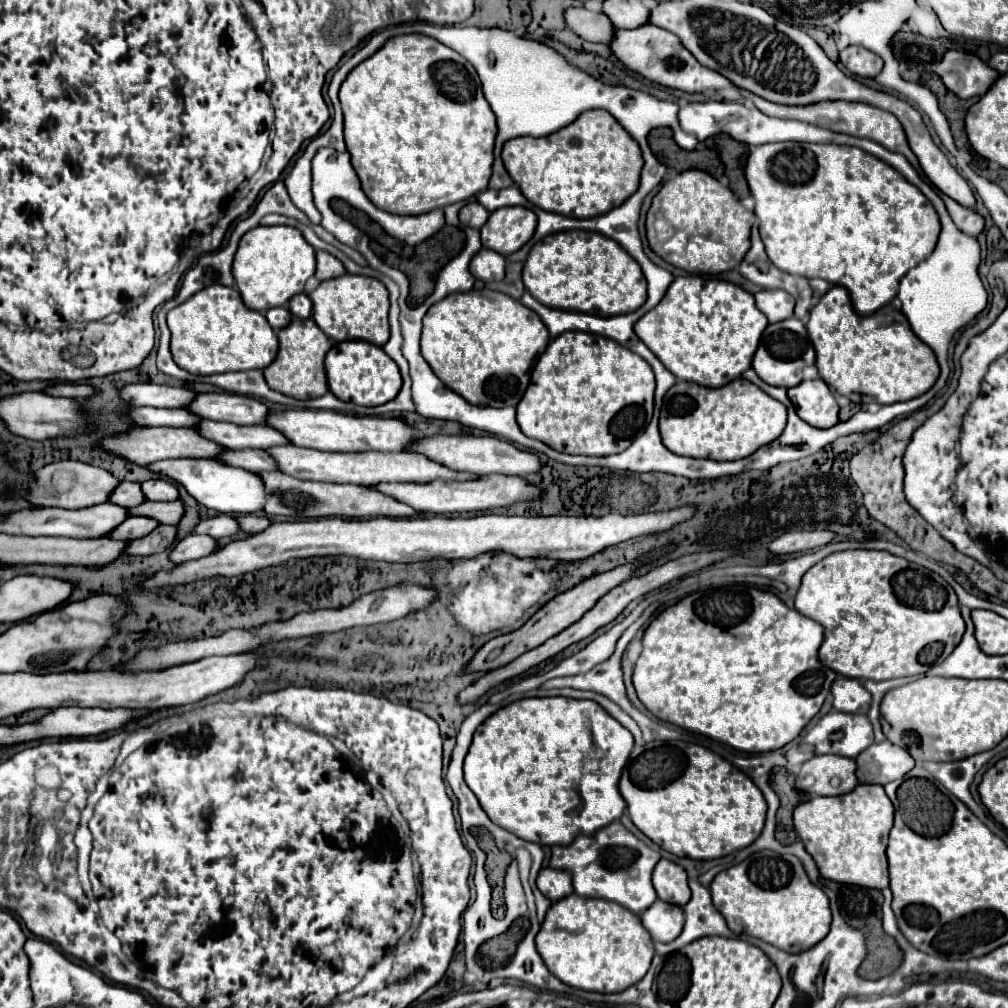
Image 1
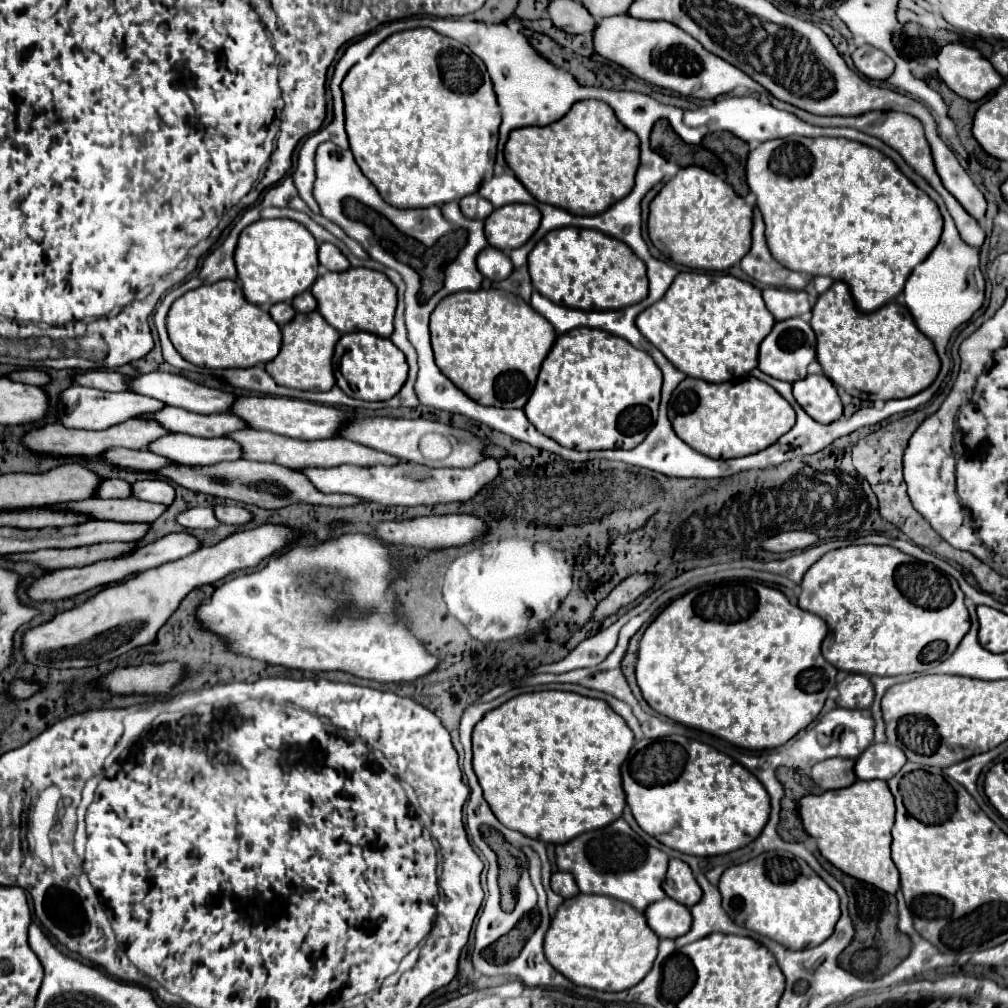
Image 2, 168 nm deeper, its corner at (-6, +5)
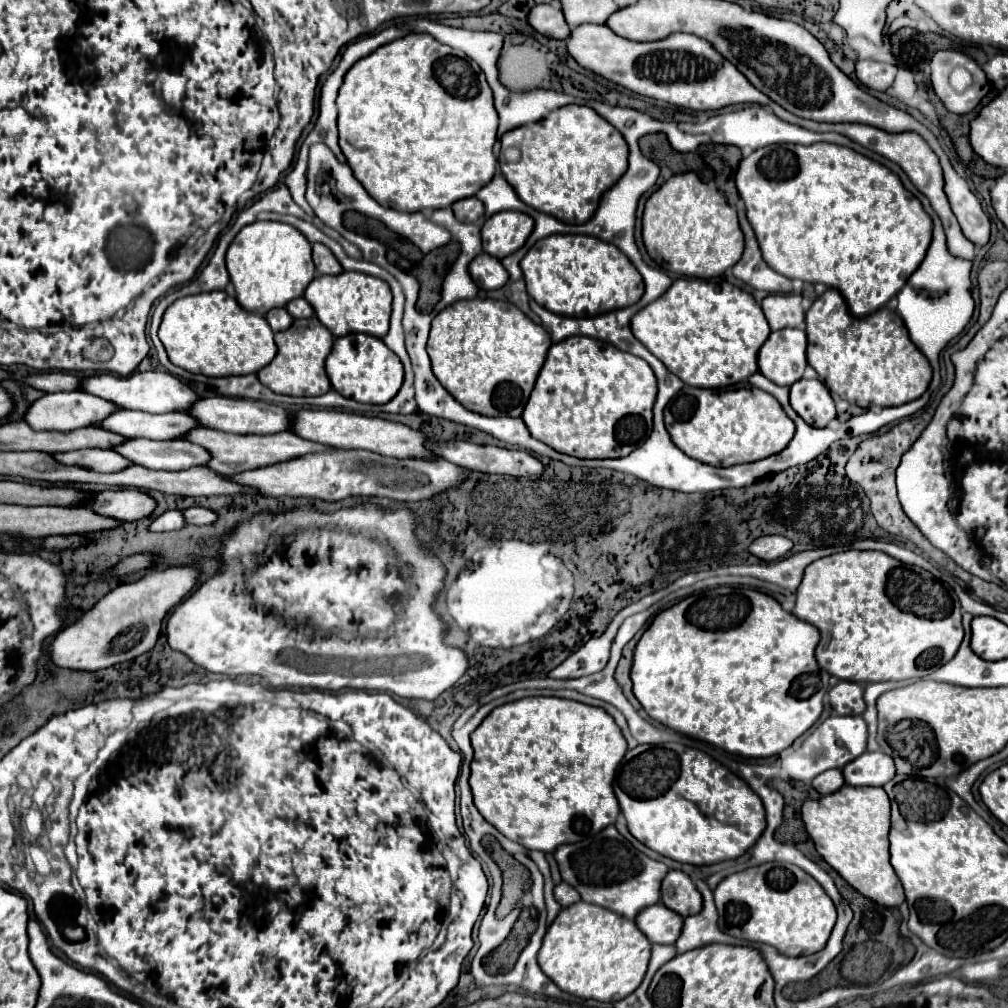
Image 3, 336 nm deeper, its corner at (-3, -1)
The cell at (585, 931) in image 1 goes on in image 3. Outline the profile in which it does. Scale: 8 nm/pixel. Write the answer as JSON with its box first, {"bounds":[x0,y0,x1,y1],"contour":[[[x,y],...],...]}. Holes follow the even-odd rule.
{"bounds":[539,902,651,1002],"contour":[[[575,902],[563,908],[557,914],[557,920],[553,920],[553,924],[549,926],[543,938],[543,946],[539,950],[539,966],[563,992],[569,992],[581,998],[595,998],[601,1002],[611,1002],[611,1000],[621,1000],[629,996],[629,992],[635,992],[635,988],[641,984],[647,972],[649,952],[651,952],[651,942],[637,928],[635,920],[629,920],[617,912],[611,912],[595,904]]]}

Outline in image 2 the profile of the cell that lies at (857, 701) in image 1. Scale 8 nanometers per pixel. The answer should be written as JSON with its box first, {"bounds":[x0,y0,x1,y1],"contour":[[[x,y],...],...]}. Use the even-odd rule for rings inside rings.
{"bounds":[836,674,874,708],"contour":[[[848,674],[842,682],[836,684],[840,696],[836,704],[840,708],[870,708],[874,700],[874,686],[868,676],[862,674]]]}

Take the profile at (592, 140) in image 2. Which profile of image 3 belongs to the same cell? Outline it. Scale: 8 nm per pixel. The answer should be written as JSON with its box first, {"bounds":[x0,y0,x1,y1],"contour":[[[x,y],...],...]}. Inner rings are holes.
{"bounds":[499,104,629,224],"contour":[[[569,104],[555,112],[549,112],[541,122],[527,124],[527,126],[507,132],[501,138],[501,152],[511,146],[519,148],[521,158],[517,162],[505,162],[503,154],[499,156],[499,166],[501,166],[505,180],[513,186],[517,196],[527,206],[531,206],[543,214],[549,214],[561,222],[567,222],[567,224],[585,224],[587,220],[591,220],[601,196],[609,188],[613,188],[613,184],[627,172],[629,148],[627,148],[625,138],[603,116],[599,116],[589,106]]]}

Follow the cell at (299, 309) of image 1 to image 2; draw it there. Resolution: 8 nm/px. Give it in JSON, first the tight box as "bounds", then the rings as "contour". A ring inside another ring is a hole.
{"bounds":[292,290,316,312],"contour":[[[310,290],[298,294],[294,300],[292,300],[292,306],[296,308],[296,312],[314,312],[316,310],[316,298],[312,296]]]}

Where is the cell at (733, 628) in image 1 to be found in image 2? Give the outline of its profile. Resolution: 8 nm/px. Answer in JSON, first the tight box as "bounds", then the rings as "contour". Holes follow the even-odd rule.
{"bounds":[636,580,838,750],"contour":[[[752,580],[704,584],[700,588],[694,588],[694,590],[686,592],[684,596],[676,598],[674,602],[670,602],[658,614],[658,618],[644,630],[644,638],[640,640],[638,664],[636,664],[638,686],[640,686],[642,696],[648,702],[648,706],[652,710],[656,710],[658,714],[674,720],[674,722],[680,722],[680,724],[704,730],[708,734],[724,738],[724,740],[732,742],[734,746],[746,748],[746,750],[778,748],[778,746],[786,744],[792,736],[796,736],[802,728],[806,728],[820,714],[830,688],[834,688],[834,684],[836,684],[838,670],[830,662],[826,662],[824,656],[820,654],[820,646],[822,646],[822,640],[826,638],[826,634],[828,634],[828,626],[826,626],[826,622],[820,616],[814,616],[814,614],[804,612],[802,608],[790,604],[788,598],[780,590],[776,590],[776,588],[770,588],[766,584],[752,582]]]}

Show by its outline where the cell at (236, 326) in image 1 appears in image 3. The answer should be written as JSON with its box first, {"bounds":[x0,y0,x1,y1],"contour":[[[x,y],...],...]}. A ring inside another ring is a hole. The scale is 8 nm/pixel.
{"bounds":[159,290,277,376],"contour":[[[223,290],[175,300],[163,314],[159,340],[169,358],[183,370],[205,376],[237,376],[259,372],[277,352],[273,330],[259,314],[247,312]]]}

